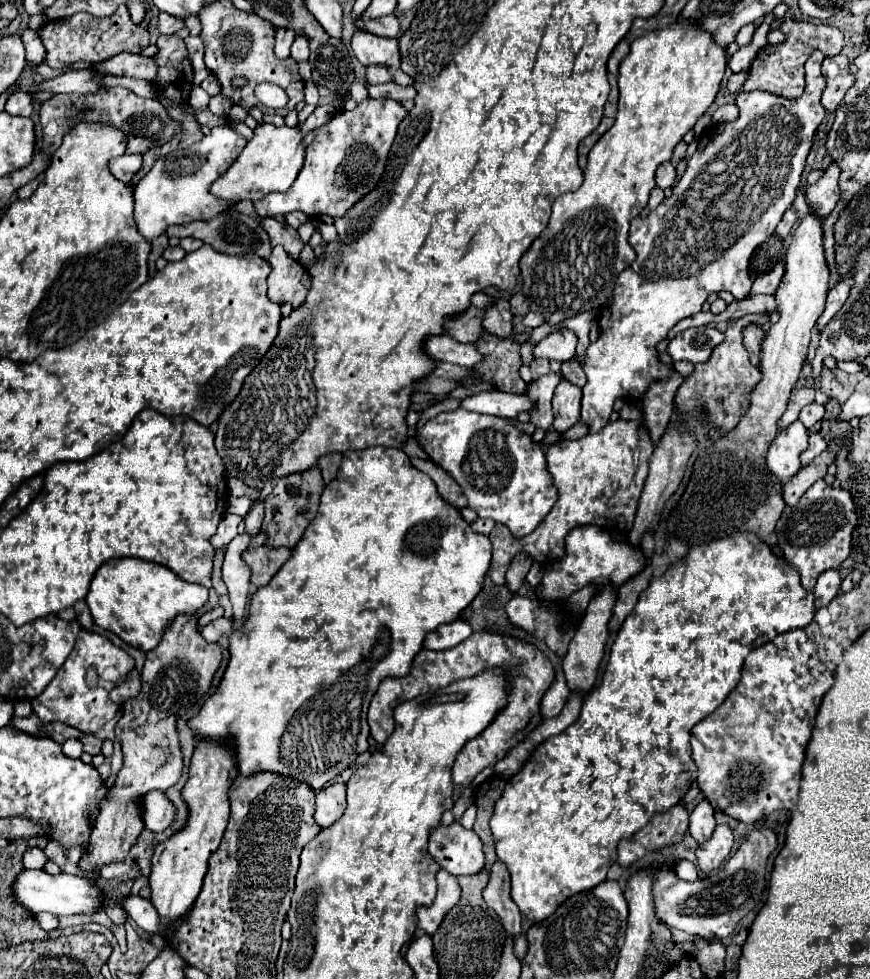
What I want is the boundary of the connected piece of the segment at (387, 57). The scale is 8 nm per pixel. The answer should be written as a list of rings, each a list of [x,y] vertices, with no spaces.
[[[357,30],[351,40],[351,48],[357,60],[365,66],[391,66],[401,68],[401,52],[399,40],[381,38],[371,32]]]

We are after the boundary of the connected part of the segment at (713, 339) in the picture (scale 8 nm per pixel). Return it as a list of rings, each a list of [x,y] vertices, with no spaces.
[[[697,326],[687,328],[685,332],[677,334],[671,342],[667,352],[673,360],[687,360],[693,364],[699,364],[703,360],[709,360],[713,354],[713,348],[725,340],[725,332],[711,328],[711,326]]]

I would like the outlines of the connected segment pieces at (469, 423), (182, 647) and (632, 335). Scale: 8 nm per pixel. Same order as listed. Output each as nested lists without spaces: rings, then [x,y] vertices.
[[[457,408],[453,412],[441,412],[439,416],[431,418],[423,428],[419,428],[417,442],[429,454],[429,458],[449,476],[453,476],[453,480],[463,488],[463,494],[467,496],[467,506],[475,510],[479,518],[491,518],[505,524],[517,538],[531,534],[557,502],[557,490],[553,484],[549,484],[551,478],[545,470],[545,454],[541,446],[531,442],[527,434],[521,434],[505,418],[493,418],[463,408]]]
[[[177,616],[173,624],[165,630],[163,640],[157,648],[147,652],[145,668],[141,674],[143,688],[139,696],[123,704],[123,716],[115,726],[115,740],[123,750],[123,768],[117,774],[117,782],[109,790],[109,796],[101,804],[101,812],[93,822],[89,850],[79,860],[83,872],[101,872],[103,866],[111,862],[121,862],[127,858],[131,848],[143,830],[139,798],[149,790],[165,792],[173,786],[183,770],[179,738],[175,722],[183,712],[183,700],[199,700],[221,664],[219,644],[205,642],[197,632],[195,616]]]
[[[819,50],[809,56],[805,92],[795,100],[769,92],[739,92],[735,100],[741,110],[739,118],[707,128],[699,136],[697,152],[689,158],[683,178],[673,188],[673,196],[665,198],[647,218],[631,220],[629,242],[633,244],[637,258],[617,278],[611,298],[601,308],[601,336],[587,348],[585,360],[581,362],[583,372],[587,374],[581,422],[589,426],[589,432],[599,432],[609,422],[617,398],[643,398],[653,382],[671,378],[675,370],[659,360],[657,344],[667,338],[667,332],[679,320],[697,314],[711,292],[727,290],[735,300],[743,300],[749,294],[753,284],[749,278],[749,258],[759,244],[773,236],[785,210],[793,204],[805,158],[813,144],[813,134],[825,118],[825,108],[821,104],[821,92],[825,88],[821,72],[823,58],[825,56]]]

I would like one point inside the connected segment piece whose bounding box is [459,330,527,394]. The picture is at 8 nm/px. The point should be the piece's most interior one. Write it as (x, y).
(500, 366)

